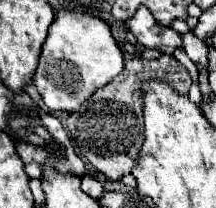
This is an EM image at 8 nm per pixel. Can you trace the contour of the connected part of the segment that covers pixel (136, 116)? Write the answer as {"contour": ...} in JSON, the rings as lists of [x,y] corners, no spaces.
{"contour":[[[131,56],[125,62],[125,68],[117,78],[113,78],[109,84],[101,86],[99,90],[89,96],[83,106],[69,114],[67,118],[67,130],[73,138],[79,152],[87,158],[87,162],[101,174],[105,174],[109,180],[119,180],[121,176],[129,174],[135,156],[141,150],[143,144],[143,96],[141,96],[141,84],[151,78],[163,78],[169,80],[169,84],[177,92],[187,92],[191,86],[191,76],[185,66],[181,66],[175,58],[161,56],[157,60],[145,60],[141,56]]]}

